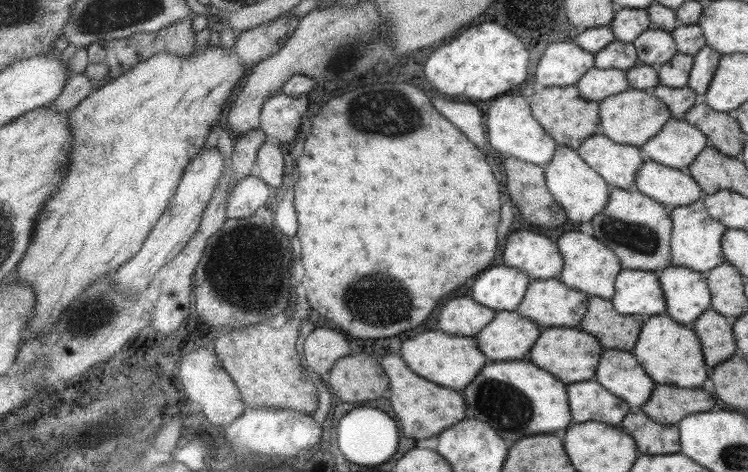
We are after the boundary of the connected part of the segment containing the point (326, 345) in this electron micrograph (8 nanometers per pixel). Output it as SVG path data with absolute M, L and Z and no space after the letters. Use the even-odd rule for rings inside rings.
M315 328L301 339L299 347L305 367L319 375L329 372L337 359L349 355L347 338L329 328Z

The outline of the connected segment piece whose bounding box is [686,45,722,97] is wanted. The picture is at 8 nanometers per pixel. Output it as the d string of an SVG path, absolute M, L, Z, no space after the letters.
M706 45L692 57L692 66L686 85L698 97L705 93L709 83L711 83L711 78L715 73L717 65L719 65L721 56L719 52Z

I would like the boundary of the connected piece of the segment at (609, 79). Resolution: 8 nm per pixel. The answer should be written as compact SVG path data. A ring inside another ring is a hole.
M589 68L574 84L581 98L600 103L605 97L628 88L624 71L619 69Z

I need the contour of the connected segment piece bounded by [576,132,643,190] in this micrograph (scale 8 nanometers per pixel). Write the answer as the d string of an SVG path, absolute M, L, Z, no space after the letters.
M598 132L588 136L576 151L579 158L595 170L608 186L623 190L633 186L635 172L643 164L639 147L615 144Z

